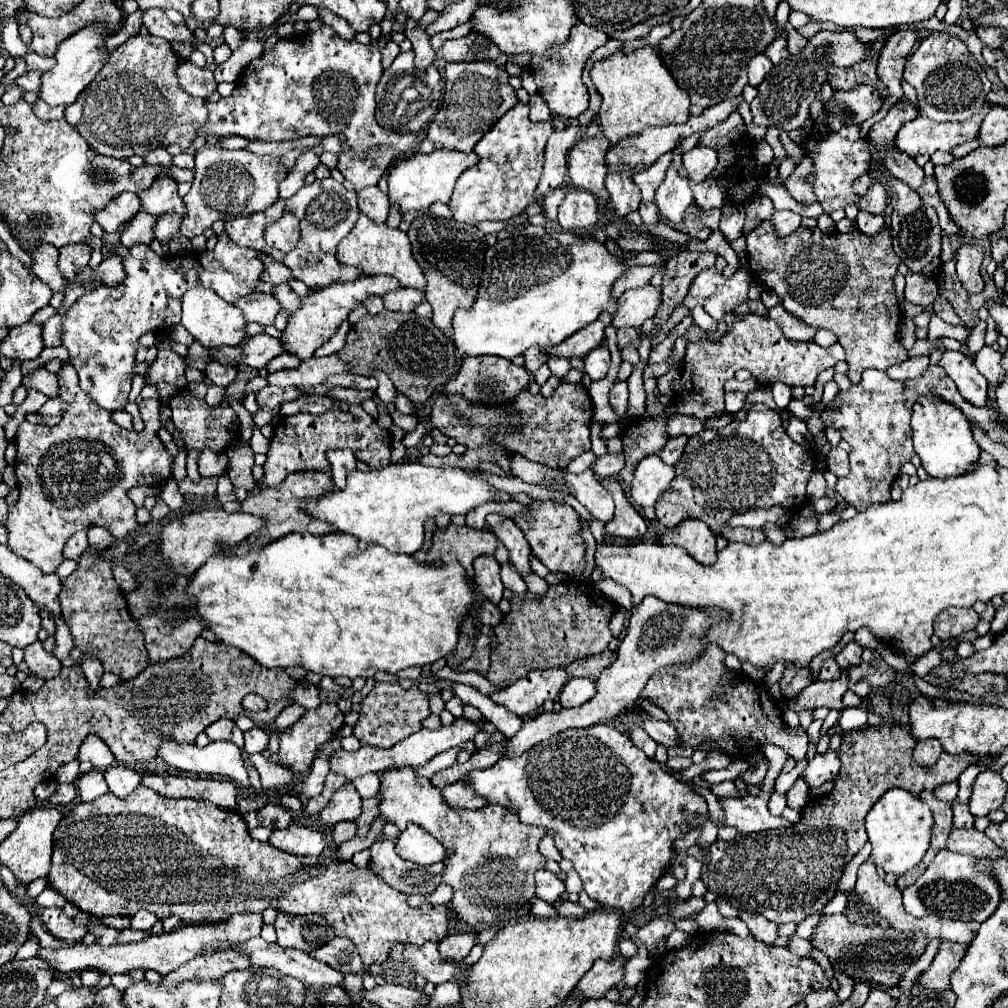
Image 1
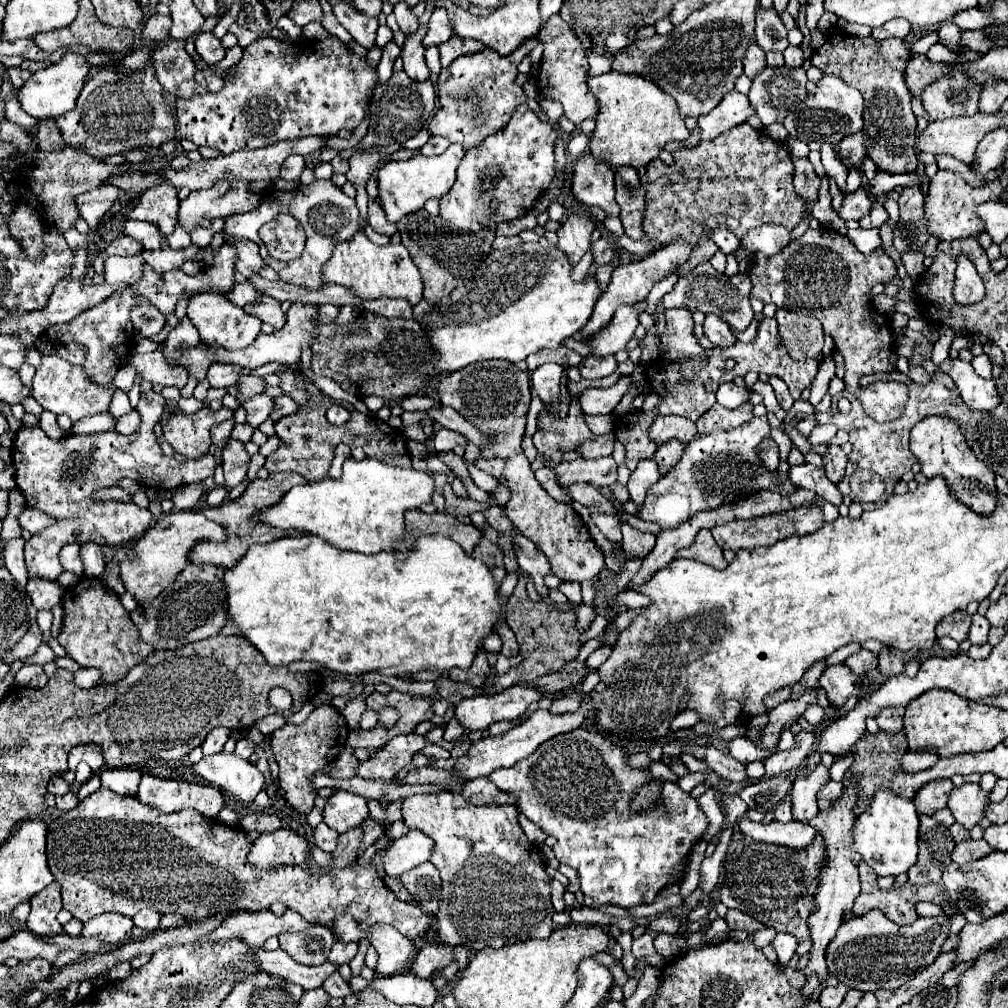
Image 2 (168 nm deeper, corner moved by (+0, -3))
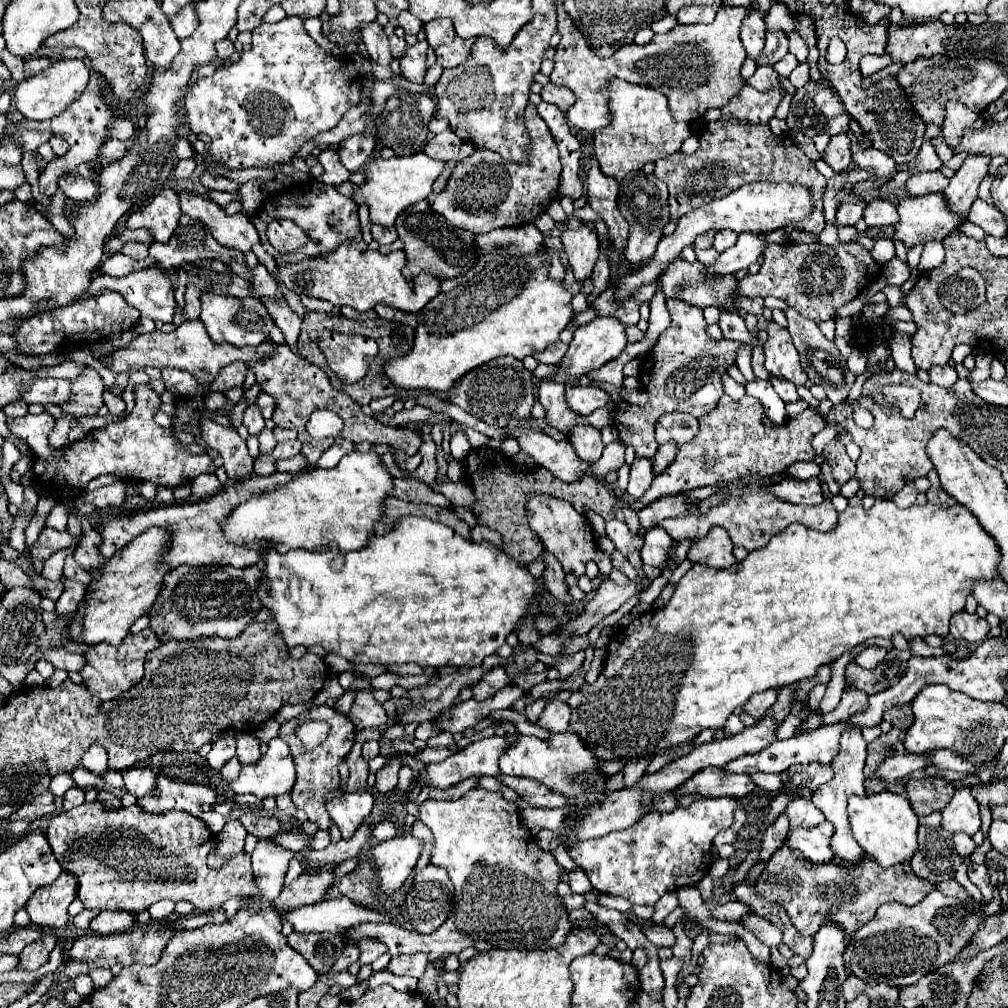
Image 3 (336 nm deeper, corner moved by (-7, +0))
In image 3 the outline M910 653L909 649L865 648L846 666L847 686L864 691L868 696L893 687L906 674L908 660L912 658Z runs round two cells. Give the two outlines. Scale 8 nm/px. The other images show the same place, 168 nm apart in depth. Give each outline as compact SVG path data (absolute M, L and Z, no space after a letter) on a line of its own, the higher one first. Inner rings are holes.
M869 646L865 648L856 658L853 660L856 665L860 665L863 669L875 669L878 664L883 661L887 656L887 649L877 646Z
M889 649L887 656L875 669L863 669L856 663L846 666L845 676L848 687L864 691L868 696L893 687L907 672L908 660L912 658L910 650Z

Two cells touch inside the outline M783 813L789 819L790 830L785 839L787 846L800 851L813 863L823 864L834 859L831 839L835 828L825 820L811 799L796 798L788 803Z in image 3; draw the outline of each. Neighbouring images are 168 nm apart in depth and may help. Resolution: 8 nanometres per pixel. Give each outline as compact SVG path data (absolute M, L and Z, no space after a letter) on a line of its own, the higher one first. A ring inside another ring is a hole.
M796 798L788 803L784 812L789 819L789 828L813 828L825 823L822 811L813 805L811 799Z
M825 820L825 823L813 828L791 828L785 842L792 850L803 853L810 862L823 864L835 857L831 848L834 831L832 823Z

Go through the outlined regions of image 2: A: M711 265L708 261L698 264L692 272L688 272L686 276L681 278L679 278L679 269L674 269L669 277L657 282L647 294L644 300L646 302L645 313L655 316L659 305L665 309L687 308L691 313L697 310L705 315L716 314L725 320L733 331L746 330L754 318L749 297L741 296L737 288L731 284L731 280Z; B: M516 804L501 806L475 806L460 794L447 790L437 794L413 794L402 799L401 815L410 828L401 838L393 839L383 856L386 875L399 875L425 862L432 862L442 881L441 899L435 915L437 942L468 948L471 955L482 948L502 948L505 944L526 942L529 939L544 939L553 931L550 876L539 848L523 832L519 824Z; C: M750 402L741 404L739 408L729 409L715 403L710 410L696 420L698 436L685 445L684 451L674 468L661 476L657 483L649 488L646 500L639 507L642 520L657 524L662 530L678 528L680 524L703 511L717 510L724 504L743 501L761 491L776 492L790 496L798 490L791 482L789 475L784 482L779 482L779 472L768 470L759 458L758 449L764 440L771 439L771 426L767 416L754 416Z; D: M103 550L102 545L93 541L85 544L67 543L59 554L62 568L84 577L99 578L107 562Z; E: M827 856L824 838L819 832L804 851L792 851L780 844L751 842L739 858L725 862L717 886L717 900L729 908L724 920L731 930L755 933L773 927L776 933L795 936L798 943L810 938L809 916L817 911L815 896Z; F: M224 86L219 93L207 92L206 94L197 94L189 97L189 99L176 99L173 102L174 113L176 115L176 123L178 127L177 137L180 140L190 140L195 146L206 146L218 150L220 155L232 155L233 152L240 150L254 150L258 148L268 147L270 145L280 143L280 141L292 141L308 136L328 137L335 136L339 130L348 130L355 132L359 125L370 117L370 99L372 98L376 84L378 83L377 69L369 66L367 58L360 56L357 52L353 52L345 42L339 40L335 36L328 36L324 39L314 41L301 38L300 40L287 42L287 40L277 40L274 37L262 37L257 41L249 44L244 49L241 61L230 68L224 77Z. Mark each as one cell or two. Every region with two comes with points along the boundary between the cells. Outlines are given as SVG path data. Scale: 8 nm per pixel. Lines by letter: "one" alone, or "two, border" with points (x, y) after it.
A: two, border (678, 277), (671, 289), (657, 302), (658, 305)
B: two, border (410, 829), (418, 828), (432, 839), (433, 844), (429, 861)
C: two, border (753, 417), (730, 429), (717, 429), (708, 433), (698, 434)
D: two, border (82, 544), (79, 554), (83, 575)
E: two, border (729, 909), (741, 909), (765, 926)
F: one

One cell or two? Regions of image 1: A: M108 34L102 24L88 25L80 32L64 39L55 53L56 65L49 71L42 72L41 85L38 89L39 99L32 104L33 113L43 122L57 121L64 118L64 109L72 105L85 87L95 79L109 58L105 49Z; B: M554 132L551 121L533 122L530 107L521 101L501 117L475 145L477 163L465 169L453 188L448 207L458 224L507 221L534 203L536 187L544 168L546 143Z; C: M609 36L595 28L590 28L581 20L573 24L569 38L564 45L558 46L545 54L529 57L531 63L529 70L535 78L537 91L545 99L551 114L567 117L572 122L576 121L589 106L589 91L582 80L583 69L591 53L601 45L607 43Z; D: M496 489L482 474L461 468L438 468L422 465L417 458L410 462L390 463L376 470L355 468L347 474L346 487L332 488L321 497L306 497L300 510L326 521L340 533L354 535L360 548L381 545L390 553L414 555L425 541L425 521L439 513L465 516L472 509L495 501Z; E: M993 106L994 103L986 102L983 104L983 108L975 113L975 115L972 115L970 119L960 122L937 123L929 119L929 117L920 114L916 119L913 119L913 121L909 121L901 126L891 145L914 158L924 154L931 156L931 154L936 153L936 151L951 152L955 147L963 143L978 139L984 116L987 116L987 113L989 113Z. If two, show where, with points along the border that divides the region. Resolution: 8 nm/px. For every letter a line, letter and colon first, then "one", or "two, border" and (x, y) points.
A: two, border (39, 99), (50, 106), (58, 104), (64, 106)
B: one
C: one
D: one
E: one

